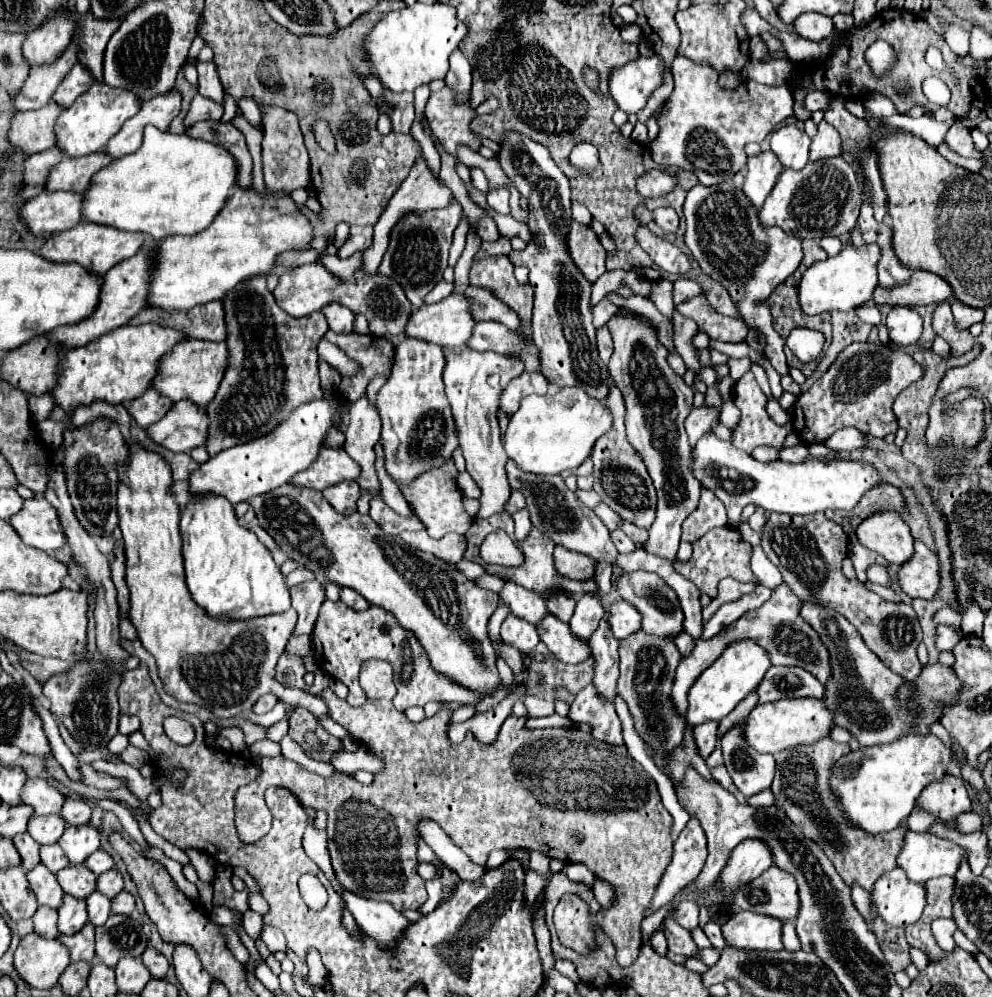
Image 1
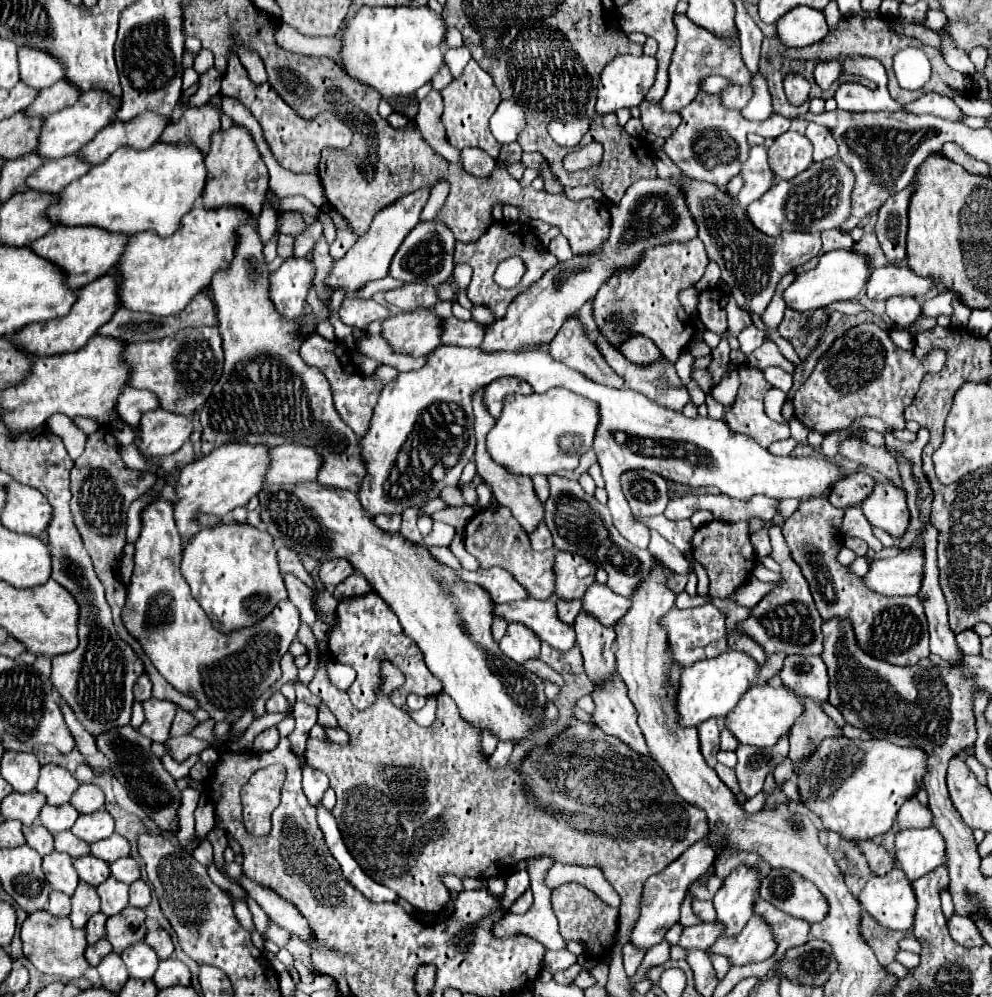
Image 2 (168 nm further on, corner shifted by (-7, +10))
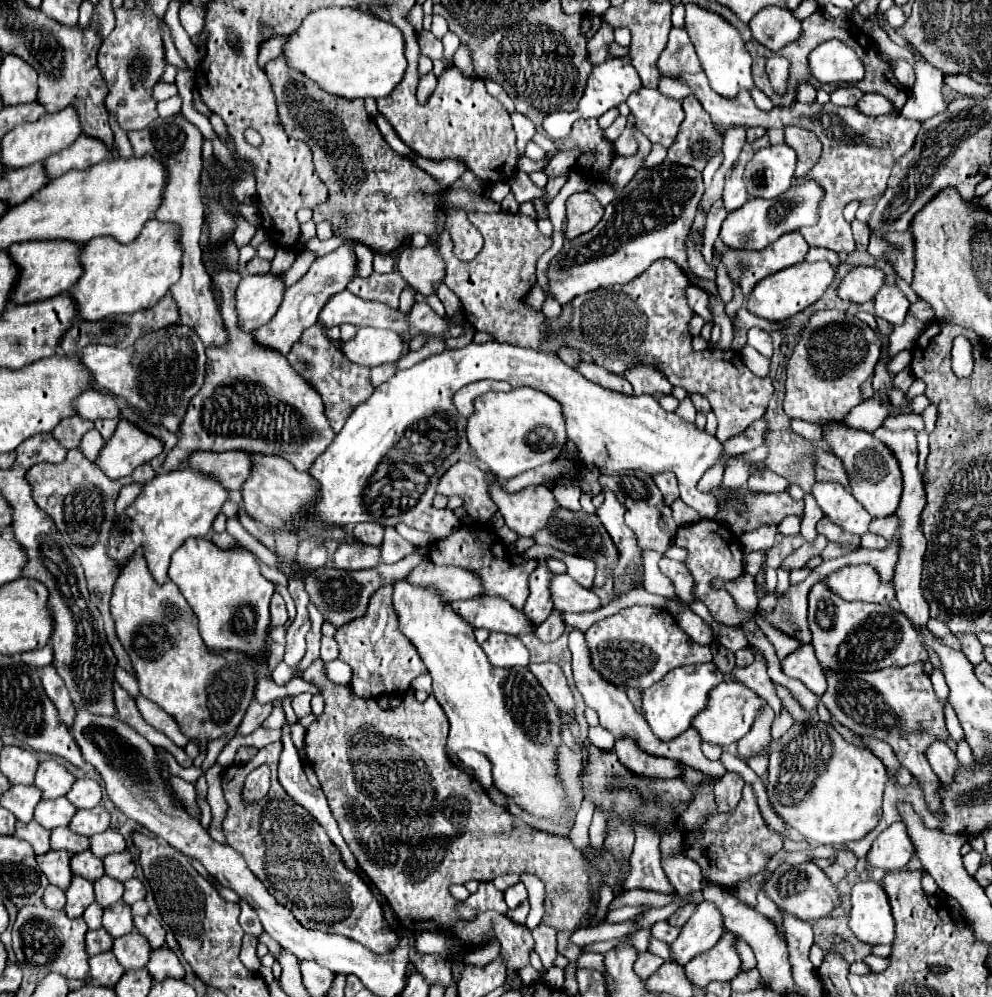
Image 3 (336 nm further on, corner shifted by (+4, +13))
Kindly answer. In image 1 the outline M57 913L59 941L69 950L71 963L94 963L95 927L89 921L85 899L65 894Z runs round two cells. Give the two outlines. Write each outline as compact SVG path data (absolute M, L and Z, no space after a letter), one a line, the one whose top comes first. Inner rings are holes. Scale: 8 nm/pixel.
M65 894L63 903L57 908L57 927L59 935L71 935L79 932L89 921L85 899Z
M90 921L76 934L59 935L59 941L69 950L71 963L79 961L94 963L96 960L95 927Z

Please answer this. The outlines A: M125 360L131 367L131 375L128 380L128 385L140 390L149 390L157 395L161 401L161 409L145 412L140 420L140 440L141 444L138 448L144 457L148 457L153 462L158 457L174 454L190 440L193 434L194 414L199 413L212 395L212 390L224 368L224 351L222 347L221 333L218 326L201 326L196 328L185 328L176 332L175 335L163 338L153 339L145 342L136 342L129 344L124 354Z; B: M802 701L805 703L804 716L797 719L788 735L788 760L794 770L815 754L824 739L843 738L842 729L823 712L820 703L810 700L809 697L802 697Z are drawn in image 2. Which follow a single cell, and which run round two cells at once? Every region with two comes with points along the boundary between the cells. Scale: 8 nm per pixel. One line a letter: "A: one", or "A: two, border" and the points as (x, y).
A: two, border (161, 408), (175, 413), (193, 414)
B: one

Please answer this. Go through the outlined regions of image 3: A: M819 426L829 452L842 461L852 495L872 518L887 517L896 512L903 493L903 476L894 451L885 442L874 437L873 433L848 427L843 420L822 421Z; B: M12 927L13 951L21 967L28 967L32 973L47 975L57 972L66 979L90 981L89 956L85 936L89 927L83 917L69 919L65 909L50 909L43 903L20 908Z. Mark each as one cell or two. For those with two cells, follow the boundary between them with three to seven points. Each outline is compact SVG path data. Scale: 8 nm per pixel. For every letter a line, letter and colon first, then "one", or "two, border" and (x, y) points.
A: one
B: one

